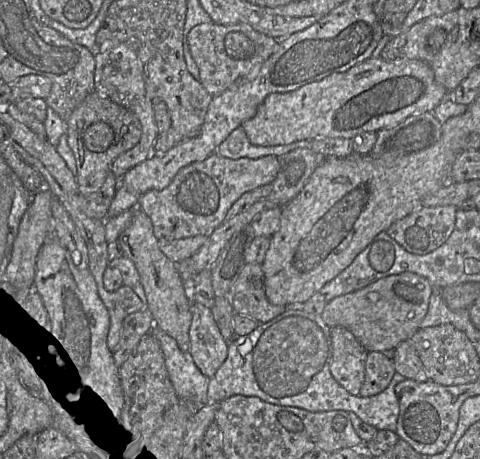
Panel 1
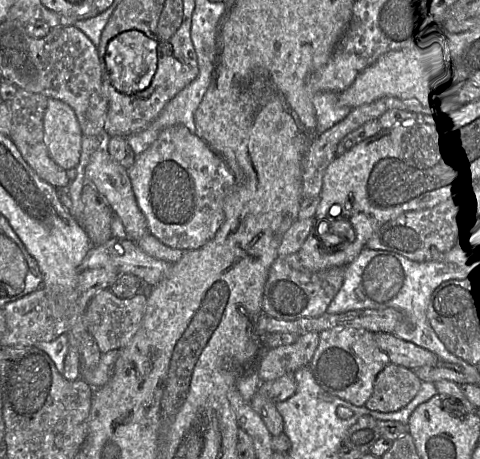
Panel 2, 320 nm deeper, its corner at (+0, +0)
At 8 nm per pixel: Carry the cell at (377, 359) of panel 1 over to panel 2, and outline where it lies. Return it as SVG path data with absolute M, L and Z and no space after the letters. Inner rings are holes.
M389 363L376 377L373 393L365 404L370 410L390 413L404 408L418 393L422 381L414 370L402 365Z

